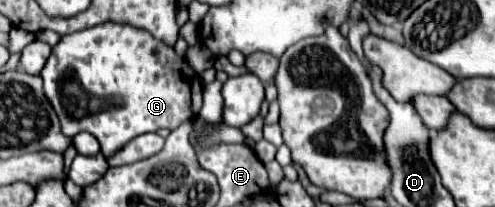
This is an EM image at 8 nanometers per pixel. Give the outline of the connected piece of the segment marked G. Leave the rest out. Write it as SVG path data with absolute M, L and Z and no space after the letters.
M102 23L62 37L40 75L44 79L46 97L58 111L62 133L68 137L74 137L80 131L92 133L98 139L104 157L110 157L138 135L154 133L158 129L174 131L178 123L196 119L202 107L202 79L188 61L180 57L172 45L162 43L148 31L122 23Z

